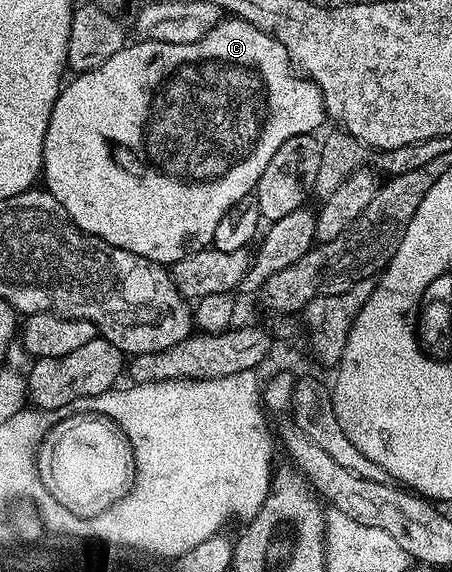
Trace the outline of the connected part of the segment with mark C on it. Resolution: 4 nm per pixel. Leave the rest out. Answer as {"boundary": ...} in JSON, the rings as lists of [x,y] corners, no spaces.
{"boundary":[[[222,18],[207,35],[199,38],[199,42],[164,44],[137,40],[126,43],[125,47],[111,54],[111,58],[107,58],[103,66],[95,66],[95,70],[78,72],[72,78],[74,80],[70,84],[68,81],[62,87],[55,102],[55,110],[51,110],[43,146],[44,187],[53,195],[55,202],[59,202],[63,210],[67,210],[73,224],[81,231],[89,236],[98,236],[100,240],[119,250],[127,250],[131,254],[166,266],[210,247],[215,238],[215,226],[219,226],[219,222],[232,213],[229,211],[233,207],[236,209],[246,199],[245,195],[249,196],[254,191],[263,170],[274,157],[275,150],[296,135],[316,133],[317,127],[327,120],[321,92],[312,80],[298,75],[293,65],[289,63],[287,50],[283,50],[283,46],[279,46],[279,42],[271,38],[271,34],[263,34],[263,30],[236,18]]]}

